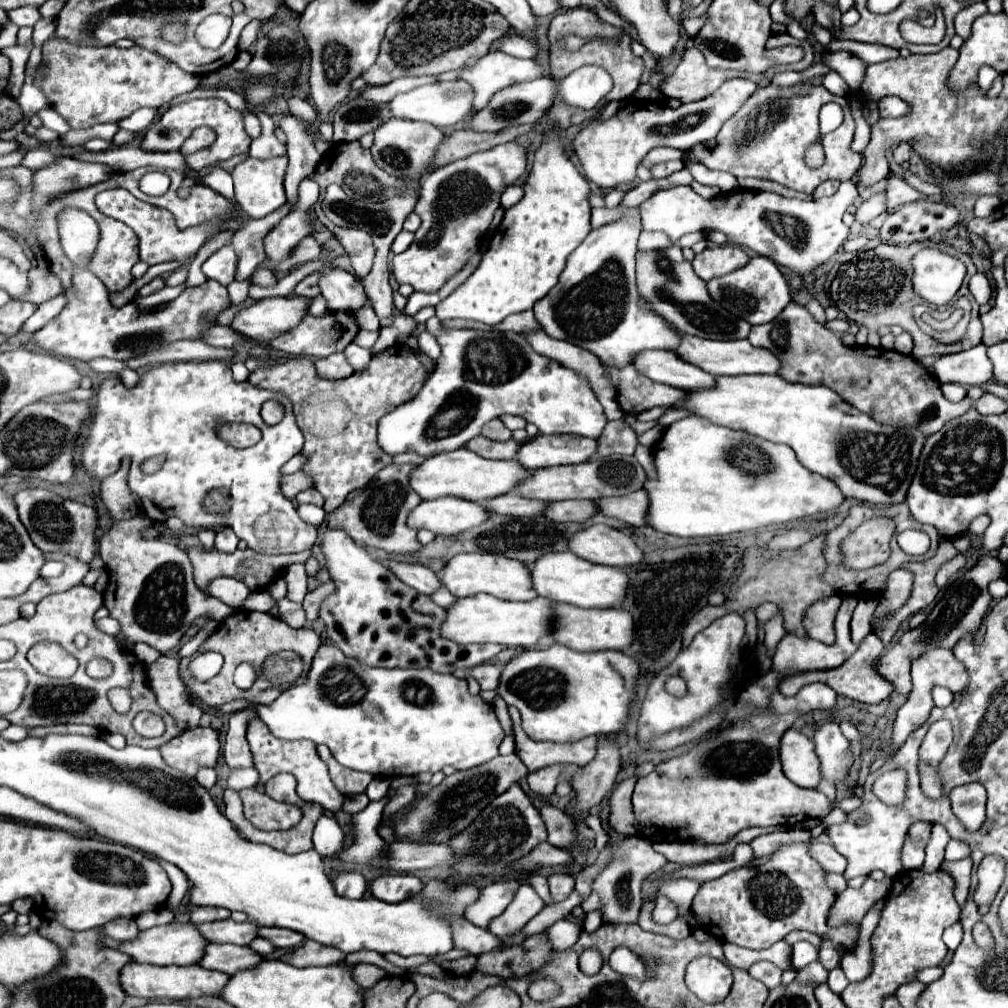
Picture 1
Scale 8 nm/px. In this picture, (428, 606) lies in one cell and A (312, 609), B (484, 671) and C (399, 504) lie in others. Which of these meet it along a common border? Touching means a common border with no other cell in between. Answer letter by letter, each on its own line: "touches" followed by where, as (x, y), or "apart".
A: touches (326, 597)
B: touches (479, 664)
C: touches (349, 537)

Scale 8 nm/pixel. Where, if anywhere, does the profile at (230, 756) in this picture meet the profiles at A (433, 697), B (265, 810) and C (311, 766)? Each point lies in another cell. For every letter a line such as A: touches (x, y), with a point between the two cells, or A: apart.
A: touches (252, 711)
B: apart
C: touches (248, 742)

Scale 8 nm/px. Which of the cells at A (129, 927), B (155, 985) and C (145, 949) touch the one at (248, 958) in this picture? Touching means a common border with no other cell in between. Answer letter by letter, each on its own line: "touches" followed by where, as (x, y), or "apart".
A: apart
B: touches (215, 970)
C: touches (203, 954)

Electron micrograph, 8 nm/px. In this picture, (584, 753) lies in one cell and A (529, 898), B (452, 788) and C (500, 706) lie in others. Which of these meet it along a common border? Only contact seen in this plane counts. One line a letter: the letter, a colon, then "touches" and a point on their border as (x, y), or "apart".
A: apart
B: touches (523, 762)
C: touches (511, 719)

